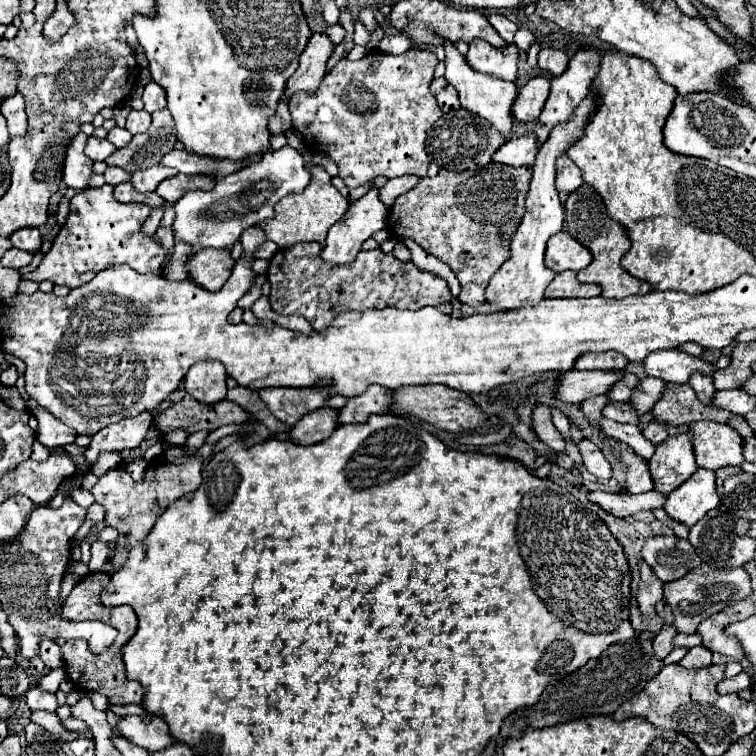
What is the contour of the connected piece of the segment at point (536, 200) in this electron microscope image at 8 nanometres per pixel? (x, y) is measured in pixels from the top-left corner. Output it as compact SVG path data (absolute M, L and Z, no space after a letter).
M585 99L579 103L579 109L575 109L575 117L567 121L567 125L559 125L555 133L543 143L543 149L539 149L537 159L533 163L533 179L531 189L527 193L525 201L525 215L521 219L521 225L511 241L511 257L505 261L505 265L491 277L487 285L487 301L493 301L499 305L501 311L515 309L519 305L535 305L539 299L543 299L545 287L551 283L555 273L545 267L543 253L545 243L551 235L559 233L563 227L563 205L559 201L559 193L555 189L555 157L559 153L565 153L569 145L573 145L581 137L581 127L587 123L589 115L593 113L595 103L591 99Z

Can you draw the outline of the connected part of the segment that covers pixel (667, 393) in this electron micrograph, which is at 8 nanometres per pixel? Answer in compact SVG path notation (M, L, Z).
M667 383L663 389L661 399L653 407L653 415L661 423L673 423L673 425L689 425L695 421L715 421L715 423L729 423L735 413L729 413L719 407L703 405L691 385L679 385L679 383Z

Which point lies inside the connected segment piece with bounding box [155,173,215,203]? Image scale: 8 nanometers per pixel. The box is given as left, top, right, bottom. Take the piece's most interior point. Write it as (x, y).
(171, 189)

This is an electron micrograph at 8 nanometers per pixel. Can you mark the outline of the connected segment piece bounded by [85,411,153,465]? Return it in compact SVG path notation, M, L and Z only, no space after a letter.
M143 411L137 417L121 419L119 423L111 423L105 429L97 431L85 453L87 465L95 463L99 451L123 451L139 447L151 427L151 419L151 411Z

